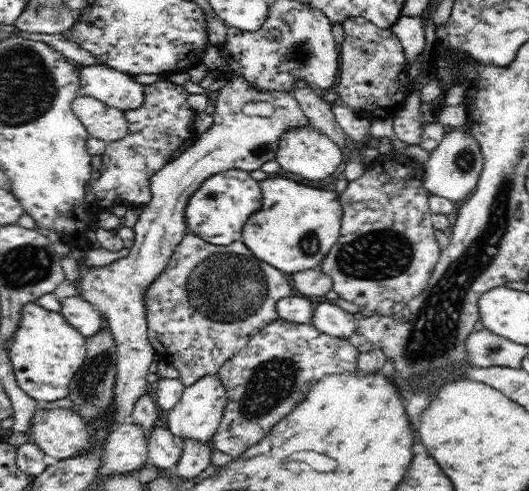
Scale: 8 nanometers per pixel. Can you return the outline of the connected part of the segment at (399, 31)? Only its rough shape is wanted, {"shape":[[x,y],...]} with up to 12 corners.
{"shape":[[401,16],[391,28],[409,65],[426,44],[425,17]]}

